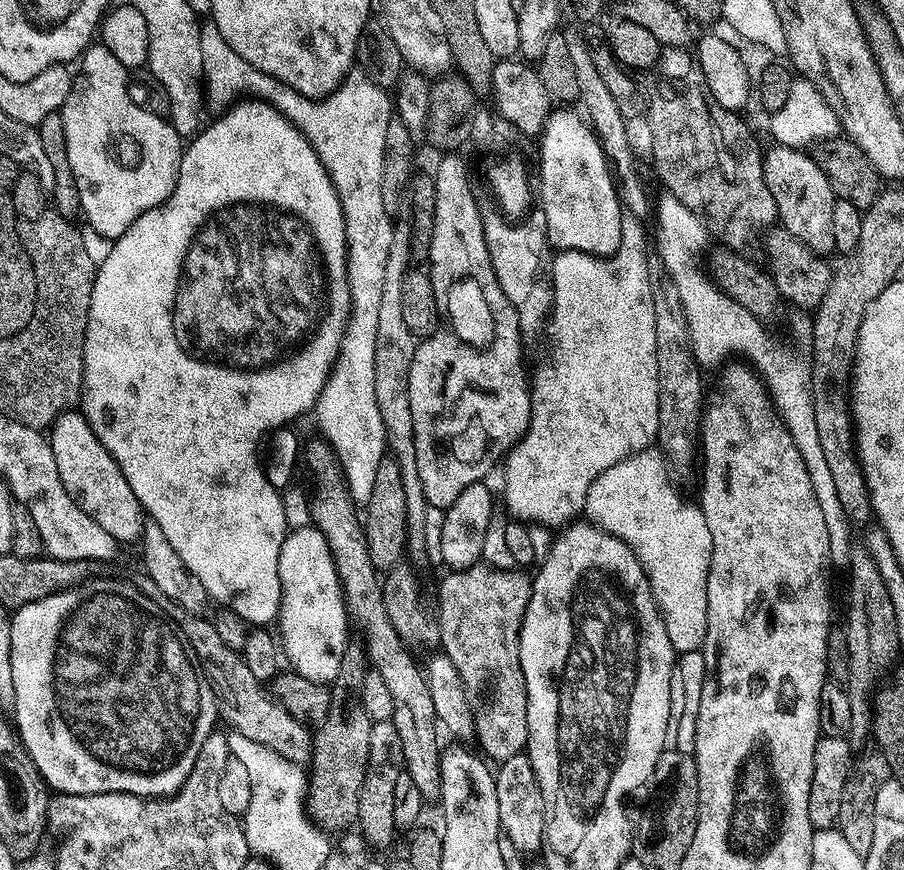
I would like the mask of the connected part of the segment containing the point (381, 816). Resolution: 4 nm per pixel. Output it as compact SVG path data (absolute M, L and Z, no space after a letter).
M377 720L370 730L370 754L368 769L362 778L362 790L358 794L358 814L356 824L369 845L388 844L392 840L392 832L397 831L394 822L394 785L402 774L404 755L402 754L402 738L398 738L398 730L391 720Z

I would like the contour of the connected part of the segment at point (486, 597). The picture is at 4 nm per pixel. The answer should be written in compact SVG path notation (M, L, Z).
M473 566L449 571L440 584L440 648L454 662L464 687L464 703L467 711L472 711L479 751L492 762L514 758L528 747L528 695L520 661L520 627L530 580L520 572Z

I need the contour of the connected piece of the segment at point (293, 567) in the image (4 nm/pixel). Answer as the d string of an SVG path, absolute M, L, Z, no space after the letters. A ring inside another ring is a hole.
M315 526L293 528L282 542L282 550L278 554L278 578L280 579L280 615L278 640L282 645L283 655L290 663L291 671L302 678L310 678L315 684L331 685L338 674L338 665L342 662L342 650L346 650L346 642L350 635L350 617L344 606L344 591L336 573L336 566L330 546L326 538L322 538L322 530Z

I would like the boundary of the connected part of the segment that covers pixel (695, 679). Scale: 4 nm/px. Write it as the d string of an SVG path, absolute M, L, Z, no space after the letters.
M653 446L627 456L618 466L610 466L606 474L598 474L594 478L594 486L586 494L583 515L591 523L605 528L622 542L630 546L635 552L642 570L652 587L652 596L660 608L660 615L664 617L666 634L670 634L670 646L679 655L676 670L682 675L683 689L685 689L683 715L679 723L676 750L682 754L695 755L697 742L698 706L702 702L702 688L708 677L706 658L703 649L708 625L708 607L706 606L706 578L710 570L710 526L706 526L706 518L702 514L699 503L684 500L682 493L676 489L672 481L673 469L670 461L659 447Z

